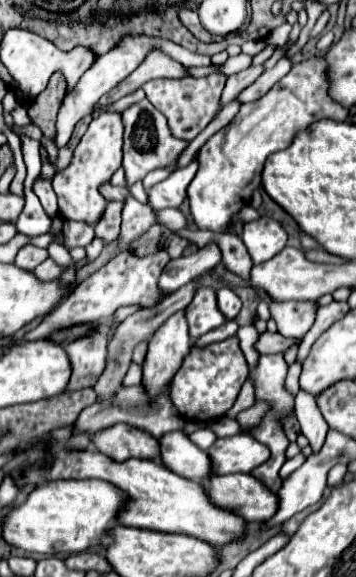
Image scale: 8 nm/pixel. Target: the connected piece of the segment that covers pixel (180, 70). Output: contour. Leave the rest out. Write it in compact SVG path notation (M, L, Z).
M155 48L145 56L145 60L139 64L139 68L129 74L129 78L125 78L119 86L115 86L99 102L111 102L113 104L121 96L141 88L145 82L149 82L153 78L183 78L183 76L189 76L187 68L183 64L179 64L177 60L173 60L169 54L165 54L163 50Z

